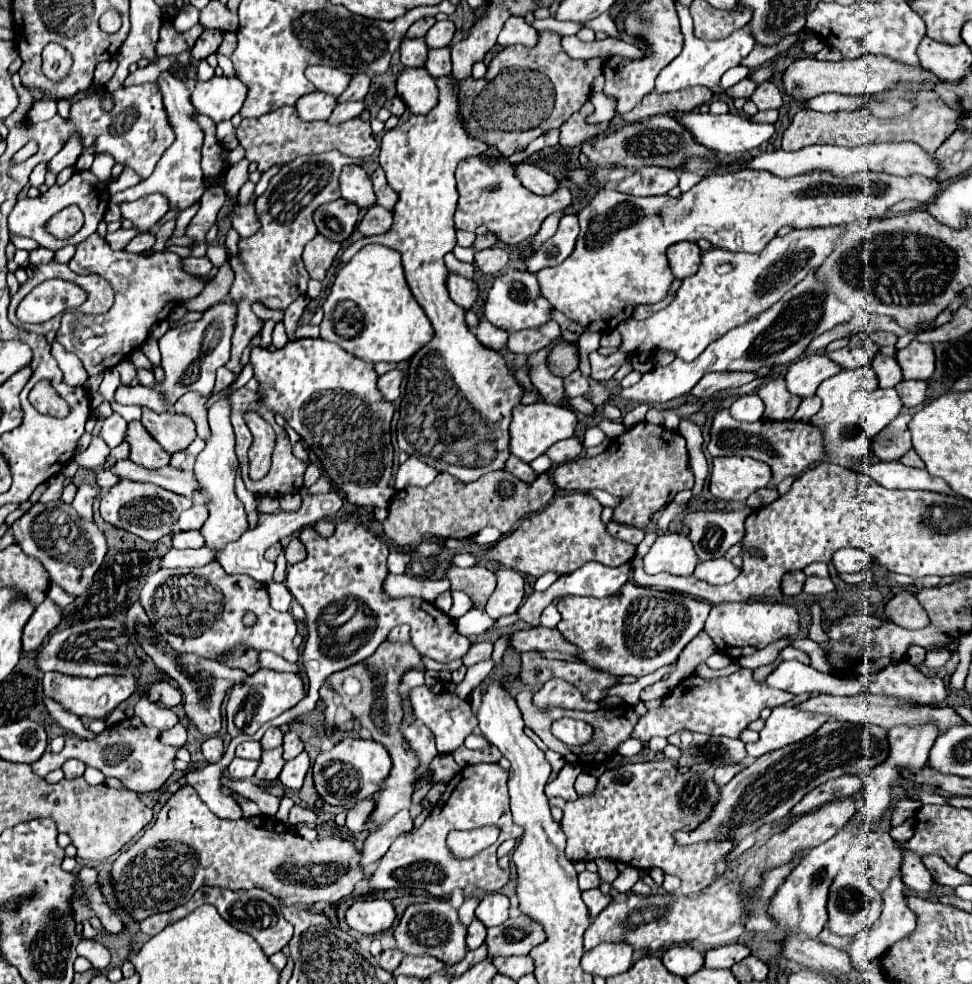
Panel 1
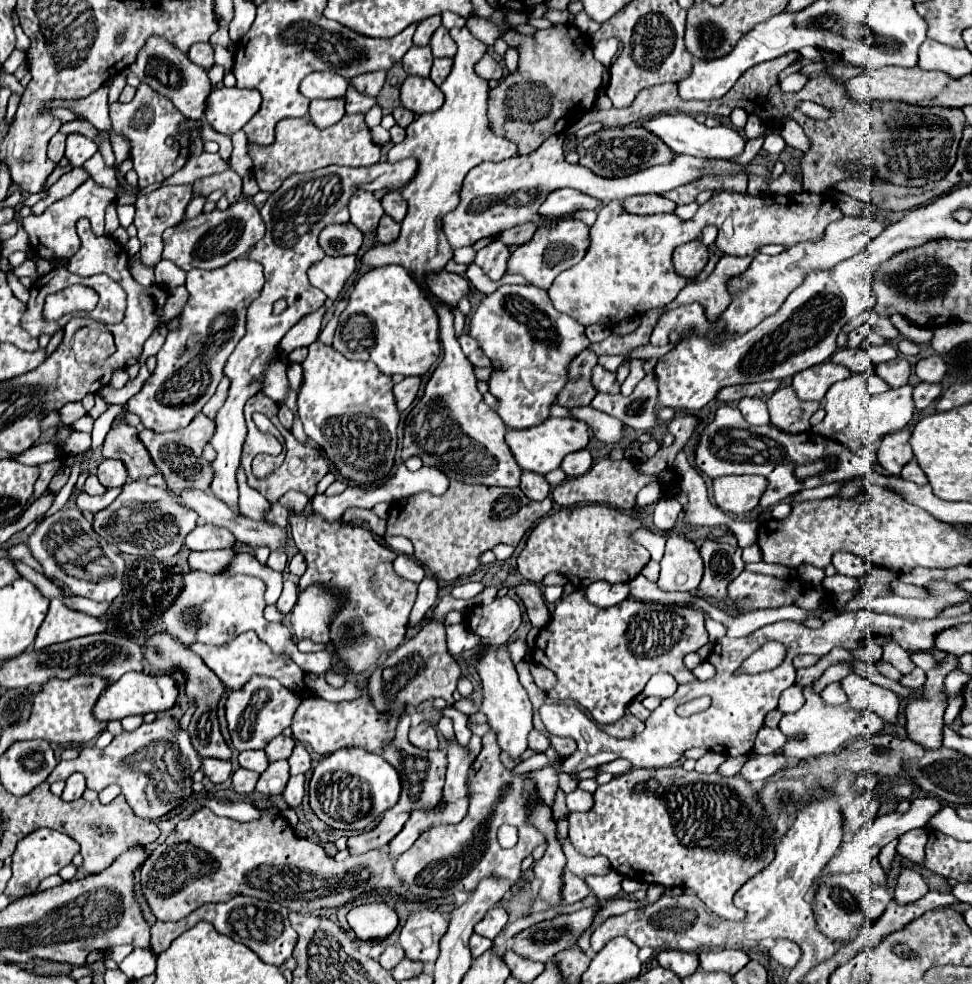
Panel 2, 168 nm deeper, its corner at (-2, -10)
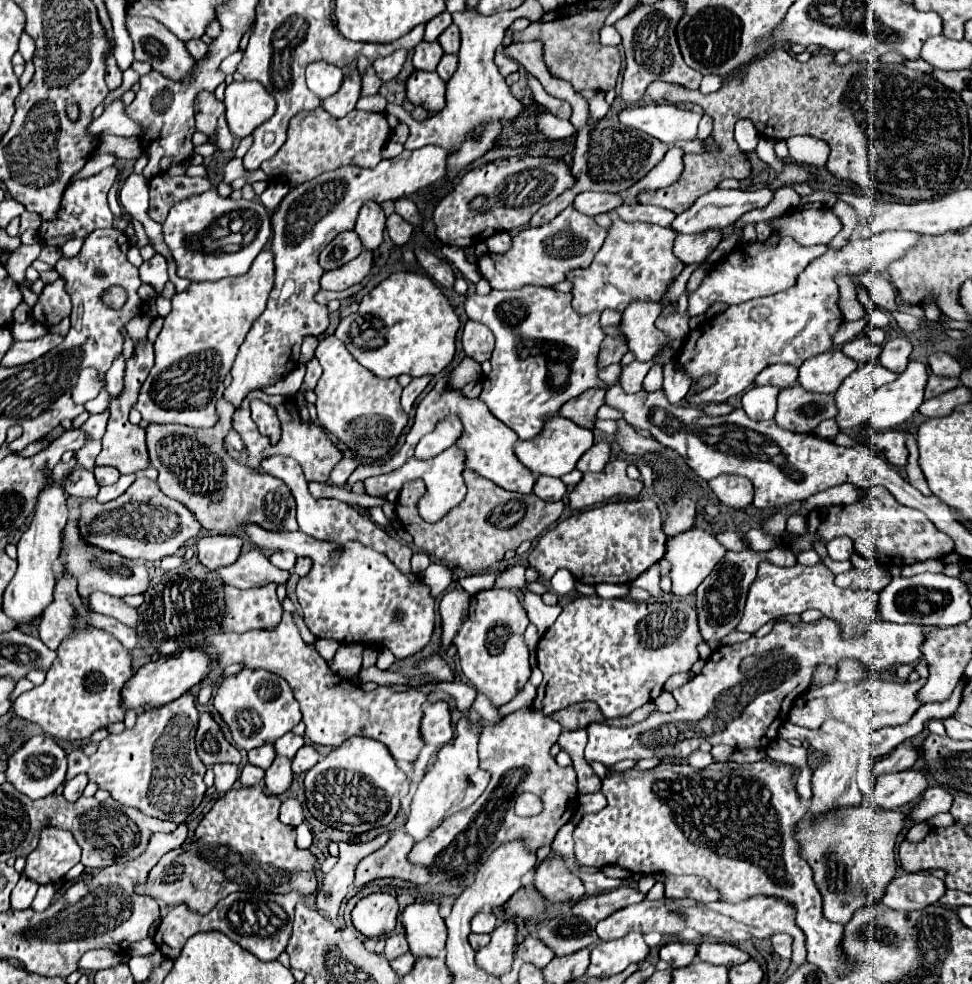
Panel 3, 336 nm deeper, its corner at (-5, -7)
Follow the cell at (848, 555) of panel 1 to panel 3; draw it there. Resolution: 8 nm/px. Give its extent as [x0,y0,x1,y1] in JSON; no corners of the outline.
[826,537,854,561]

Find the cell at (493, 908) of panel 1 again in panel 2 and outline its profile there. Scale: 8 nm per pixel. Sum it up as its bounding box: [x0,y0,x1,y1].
[475,906,507,940]

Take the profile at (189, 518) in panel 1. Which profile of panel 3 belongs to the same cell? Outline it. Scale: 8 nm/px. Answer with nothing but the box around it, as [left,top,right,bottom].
[196,535,242,571]

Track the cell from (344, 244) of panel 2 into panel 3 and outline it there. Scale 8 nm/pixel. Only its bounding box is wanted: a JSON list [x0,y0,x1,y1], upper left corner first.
[320,231,362,271]

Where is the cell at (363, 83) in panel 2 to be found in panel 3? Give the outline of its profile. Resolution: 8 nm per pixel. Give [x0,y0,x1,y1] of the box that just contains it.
[374,49,408,81]

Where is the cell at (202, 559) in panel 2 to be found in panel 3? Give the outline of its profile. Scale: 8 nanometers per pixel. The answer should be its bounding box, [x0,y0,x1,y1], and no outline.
[216,551,290,589]

